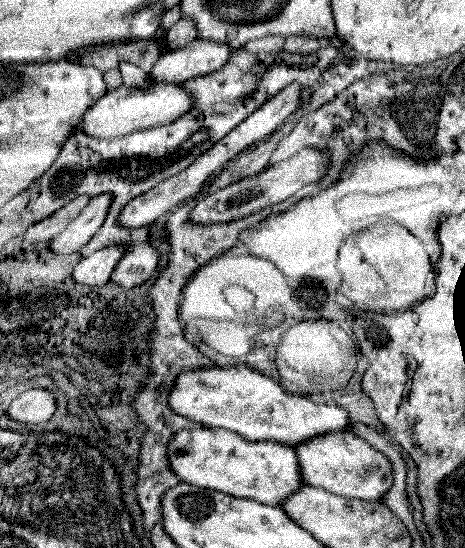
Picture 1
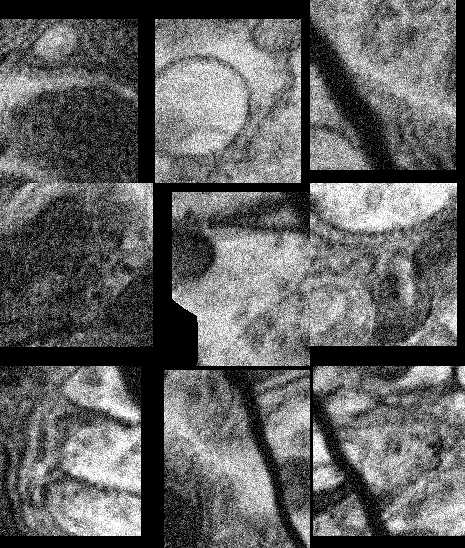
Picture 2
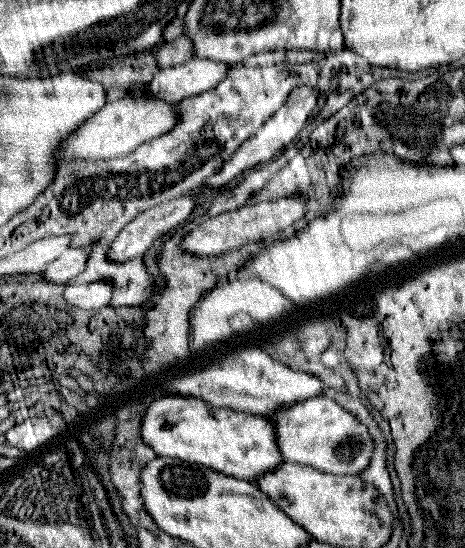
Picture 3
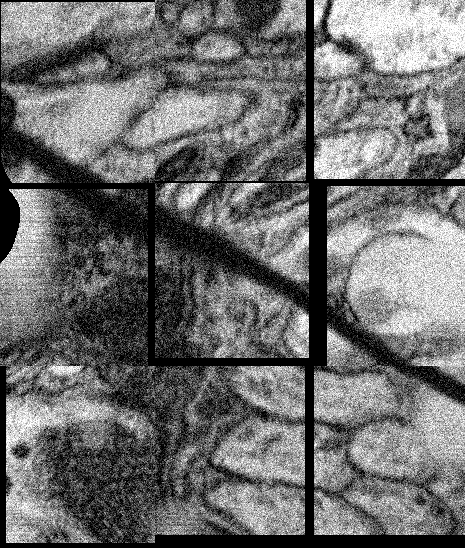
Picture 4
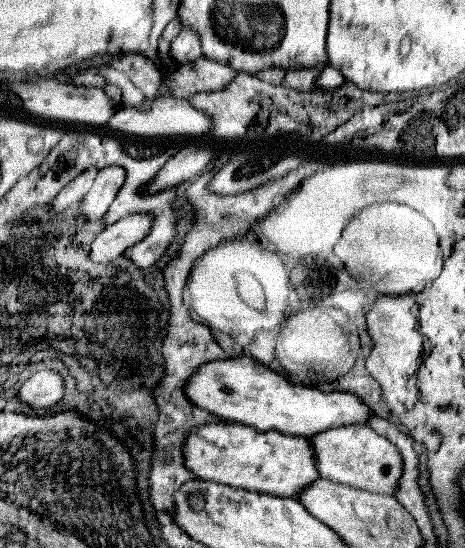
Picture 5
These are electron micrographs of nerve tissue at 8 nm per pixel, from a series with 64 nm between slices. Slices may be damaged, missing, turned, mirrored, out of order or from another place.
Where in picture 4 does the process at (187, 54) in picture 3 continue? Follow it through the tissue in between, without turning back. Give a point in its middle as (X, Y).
(198, 18)

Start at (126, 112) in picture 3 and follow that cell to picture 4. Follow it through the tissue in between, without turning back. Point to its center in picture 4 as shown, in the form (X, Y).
(177, 111)

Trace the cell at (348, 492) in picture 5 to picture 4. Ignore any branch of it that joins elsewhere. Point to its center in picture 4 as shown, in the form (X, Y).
(414, 519)

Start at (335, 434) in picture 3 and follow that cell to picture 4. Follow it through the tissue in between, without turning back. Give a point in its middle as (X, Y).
(393, 450)

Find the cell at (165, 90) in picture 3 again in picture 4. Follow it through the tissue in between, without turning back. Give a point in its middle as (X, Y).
(217, 45)

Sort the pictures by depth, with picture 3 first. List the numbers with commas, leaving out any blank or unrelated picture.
3, 1, 5, 2, 4

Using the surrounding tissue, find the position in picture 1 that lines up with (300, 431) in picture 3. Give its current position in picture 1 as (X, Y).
(311, 453)

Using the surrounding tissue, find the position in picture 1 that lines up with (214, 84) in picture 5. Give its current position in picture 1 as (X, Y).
(217, 59)

